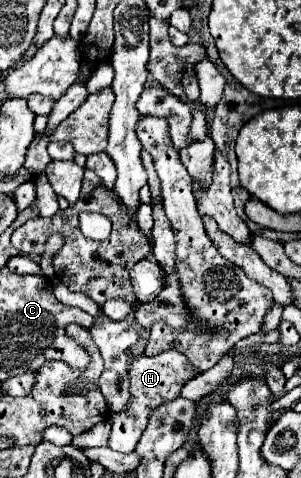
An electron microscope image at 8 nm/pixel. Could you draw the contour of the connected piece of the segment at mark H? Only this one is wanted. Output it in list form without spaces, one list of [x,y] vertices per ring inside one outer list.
[[[168,350],[162,352],[158,356],[138,356],[132,360],[130,364],[130,404],[126,410],[112,414],[110,422],[112,422],[112,434],[110,434],[110,442],[108,446],[116,452],[124,452],[130,454],[134,452],[142,432],[148,426],[148,418],[152,408],[158,408],[162,402],[170,402],[176,400],[184,388],[184,384],[188,380],[192,380],[194,376],[198,376],[198,370],[194,370],[190,366],[190,362],[186,360],[184,354]]]

